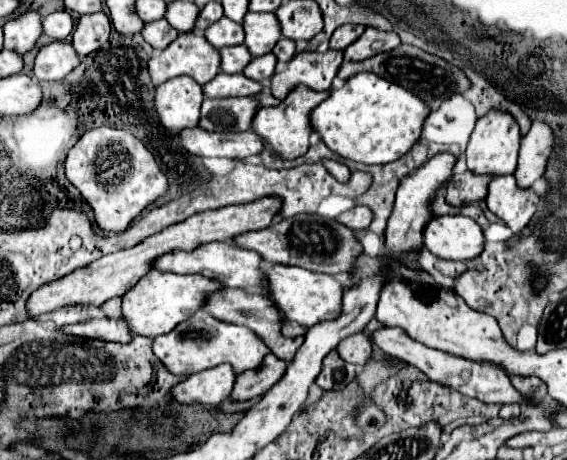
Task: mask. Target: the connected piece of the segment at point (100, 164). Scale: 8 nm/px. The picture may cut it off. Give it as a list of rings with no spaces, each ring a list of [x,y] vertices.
[[[93,127],[81,135],[65,159],[65,175],[93,207],[97,225],[109,233],[127,229],[151,201],[167,191],[167,177],[147,147],[131,133],[111,127]]]

